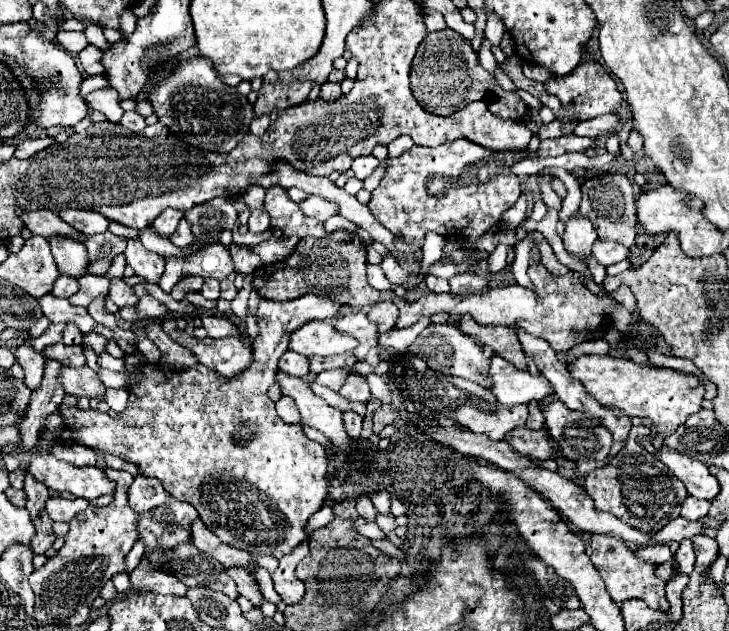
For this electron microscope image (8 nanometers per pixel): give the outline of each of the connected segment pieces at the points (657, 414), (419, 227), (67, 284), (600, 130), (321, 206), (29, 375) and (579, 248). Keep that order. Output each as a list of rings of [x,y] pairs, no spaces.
[[[581,356],[569,366],[571,374],[585,386],[585,390],[603,406],[613,406],[627,416],[649,418],[657,432],[669,436],[677,426],[701,410],[705,386],[689,374],[671,368],[653,368],[635,364],[633,360],[613,358],[613,356]]]
[[[463,138],[453,140],[453,142],[447,142],[447,144],[441,144],[441,146],[437,146],[437,148],[425,148],[425,146],[415,144],[413,148],[407,150],[405,154],[401,154],[401,156],[397,156],[397,158],[391,158],[391,160],[387,162],[387,168],[385,168],[385,174],[383,174],[379,186],[371,192],[369,210],[371,210],[371,214],[375,216],[375,220],[379,220],[393,236],[399,236],[405,244],[409,244],[409,246],[413,248],[413,252],[421,250],[427,232],[437,232],[437,234],[441,234],[443,238],[455,238],[455,240],[467,240],[467,238],[471,236],[471,242],[475,244],[485,232],[489,232],[493,226],[497,226],[499,220],[501,220],[501,216],[503,216],[503,212],[509,210],[509,208],[519,200],[519,196],[521,196],[521,186],[519,186],[517,174],[511,172],[511,166],[513,166],[515,162],[519,162],[519,160],[529,158],[529,154],[531,154],[529,148],[527,148],[527,152],[491,152],[491,148],[479,148],[479,144],[471,144],[469,140],[463,140]]]
[[[61,274],[55,282],[55,288],[53,288],[53,296],[59,296],[59,298],[69,298],[73,296],[75,292],[79,292],[79,280],[73,278],[73,276],[67,276],[67,274]]]
[[[606,114],[578,123],[573,133],[581,137],[597,138],[601,135],[614,133],[618,126],[618,116]]]
[[[309,196],[305,202],[301,202],[301,210],[303,210],[305,216],[317,218],[321,222],[339,214],[339,206],[335,202],[329,202],[329,200],[321,198],[321,196]]]
[[[23,342],[15,348],[15,358],[17,364],[25,370],[25,384],[31,390],[35,390],[43,378],[43,364],[45,364],[43,352],[37,352],[29,342]]]
[[[575,212],[569,222],[565,222],[565,232],[563,232],[563,244],[565,250],[569,250],[571,254],[575,254],[577,258],[581,258],[585,262],[587,256],[591,256],[591,246],[597,240],[597,232],[593,228],[593,224],[579,216],[579,212]]]

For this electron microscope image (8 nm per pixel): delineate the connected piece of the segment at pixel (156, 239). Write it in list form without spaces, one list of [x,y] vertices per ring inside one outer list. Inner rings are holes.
[[[147,226],[147,228],[143,228],[141,232],[139,232],[139,240],[143,242],[143,246],[147,248],[147,250],[151,250],[151,252],[157,252],[157,254],[161,254],[161,256],[171,256],[171,254],[175,254],[175,256],[185,256],[185,254],[189,254],[189,252],[195,252],[195,248],[189,248],[189,250],[179,250],[175,244],[171,244],[165,236],[159,236],[151,226]]]

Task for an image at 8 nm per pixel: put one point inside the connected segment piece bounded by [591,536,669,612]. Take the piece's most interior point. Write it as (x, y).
(626, 576)

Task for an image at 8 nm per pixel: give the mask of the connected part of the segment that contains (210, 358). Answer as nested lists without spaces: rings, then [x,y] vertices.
[[[167,318],[161,326],[177,344],[191,350],[203,366],[213,368],[221,376],[231,378],[251,364],[251,348],[241,340],[241,332],[239,336],[225,336],[219,340],[215,338],[199,340],[193,334],[179,330],[175,326],[175,320],[171,318]]]

